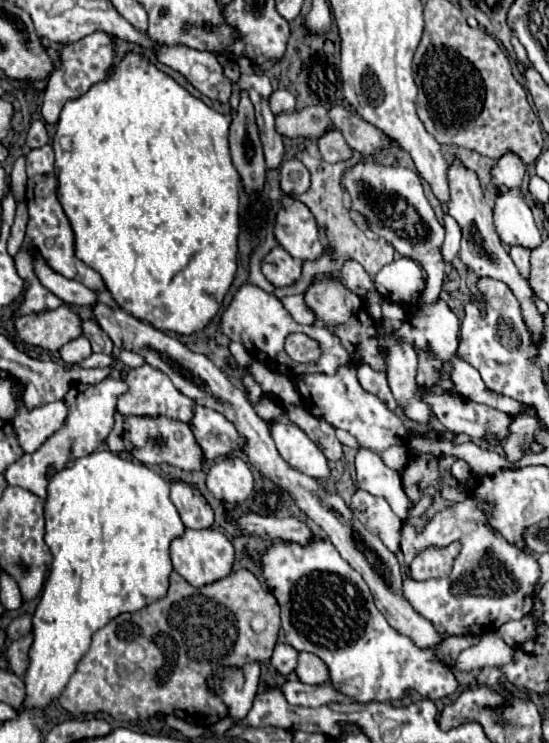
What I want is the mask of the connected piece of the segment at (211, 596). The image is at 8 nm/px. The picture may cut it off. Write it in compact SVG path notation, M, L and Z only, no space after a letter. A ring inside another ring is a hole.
M250 570L232 572L228 578L222 578L214 584L194 588L180 574L170 574L168 596L152 606L146 606L138 612L120 614L104 628L100 628L90 644L90 650L78 662L76 672L60 694L60 704L70 714L106 714L118 722L134 722L152 718L156 714L176 716L190 724L212 726L226 716L226 706L220 694L208 684L212 672L220 666L240 668L252 662L266 662L272 656L272 644L278 640L280 630L280 608L276 598L266 592L256 576ZM262 616L266 620L264 630L254 630L252 620Z

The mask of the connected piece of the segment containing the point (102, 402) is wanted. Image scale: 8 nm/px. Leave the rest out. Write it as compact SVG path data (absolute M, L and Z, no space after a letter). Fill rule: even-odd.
M104 378L102 382L94 386L78 386L78 394L74 400L66 400L68 406L68 422L52 436L36 454L24 454L18 462L14 462L6 472L6 480L10 486L20 486L24 490L30 490L32 494L46 498L48 496L48 470L60 472L64 468L70 468L74 460L94 452L104 438L112 430L114 422L114 410L116 410L116 398L124 394L124 380L120 378Z

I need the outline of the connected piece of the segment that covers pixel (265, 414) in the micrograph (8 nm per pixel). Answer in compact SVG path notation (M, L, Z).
M274 400L260 402L260 406L254 406L254 410L256 410L256 412L258 412L258 416L262 416L266 422L272 422L276 416L280 416L280 414L282 414L280 404L276 404Z

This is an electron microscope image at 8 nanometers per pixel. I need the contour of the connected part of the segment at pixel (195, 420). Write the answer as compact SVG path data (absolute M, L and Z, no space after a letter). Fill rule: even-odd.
M194 406L190 420L190 430L202 448L204 460L216 460L232 450L238 450L244 440L238 436L236 428L216 410L208 410L204 406Z

